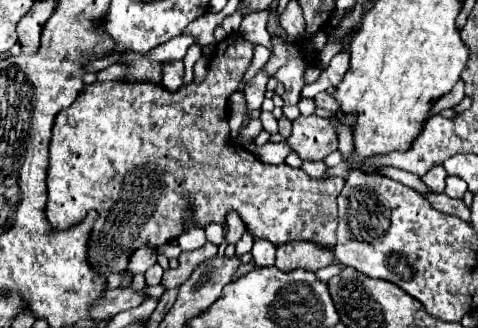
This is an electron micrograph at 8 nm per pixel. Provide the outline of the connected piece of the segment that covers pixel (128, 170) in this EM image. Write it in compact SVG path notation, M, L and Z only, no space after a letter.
M230 34L226 40L216 44L216 52L210 56L210 64L208 64L208 78L202 84L190 84L186 88L180 88L178 92L168 92L164 90L160 84L120 84L120 80L114 82L96 82L86 86L86 92L78 94L78 98L72 102L70 108L62 110L56 120L54 120L54 128L52 128L52 140L50 140L50 166L48 166L48 204L44 208L44 214L50 222L50 226L54 230L68 230L76 224L80 224L86 216L86 212L90 208L94 208L98 212L96 222L92 224L90 230L90 242L88 242L88 262L92 264L92 268L96 268L100 274L124 274L120 288L128 288L128 284L132 282L132 276L128 272L128 260L132 256L134 250L142 248L142 246L150 246L150 248L158 248L174 238L178 238L184 232L184 224L186 224L186 210L192 208L194 212L194 224L200 228L206 228L210 222L216 224L224 224L226 216L230 212L236 212L244 226L246 232L256 240L256 238L264 238L268 242L272 242L274 246L282 246L286 242L294 242L294 240L306 240L306 242L314 242L322 248L332 250L336 246L336 229L338 226L338 207L337 198L344 186L344 178L328 178L328 180L320 180L320 178L310 178L306 172L302 172L300 168L290 168L286 164L278 164L278 166L270 166L270 164L262 164L258 162L258 158L254 154L248 154L244 148L230 144L230 130L228 130L228 96L238 88L244 72L248 70L250 62L254 56L254 44L248 42L246 38L242 38L240 34Z

